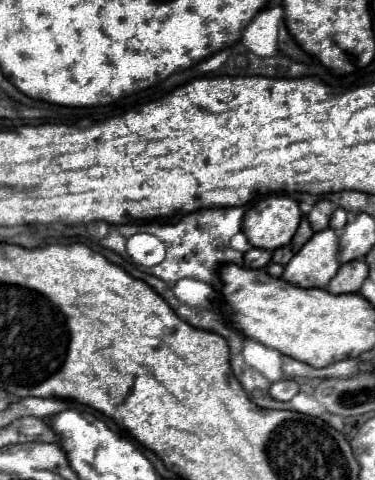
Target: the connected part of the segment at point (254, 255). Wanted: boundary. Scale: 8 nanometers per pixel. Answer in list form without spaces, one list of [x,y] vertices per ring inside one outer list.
[[[249,249],[245,253],[247,269],[261,269],[261,267],[269,265],[269,261],[271,261],[271,251],[267,251],[267,249]]]

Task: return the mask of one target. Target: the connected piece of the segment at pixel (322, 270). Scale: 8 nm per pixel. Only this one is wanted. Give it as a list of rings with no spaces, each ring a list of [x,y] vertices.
[[[331,227],[315,233],[311,241],[307,241],[307,245],[303,245],[303,249],[285,265],[283,281],[305,289],[327,287],[339,269],[337,245],[337,233]]]

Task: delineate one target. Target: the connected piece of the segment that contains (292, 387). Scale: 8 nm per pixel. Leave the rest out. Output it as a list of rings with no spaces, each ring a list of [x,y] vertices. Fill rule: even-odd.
[[[283,379],[271,385],[269,389],[269,397],[275,401],[291,401],[295,395],[299,393],[299,387],[293,379]]]

